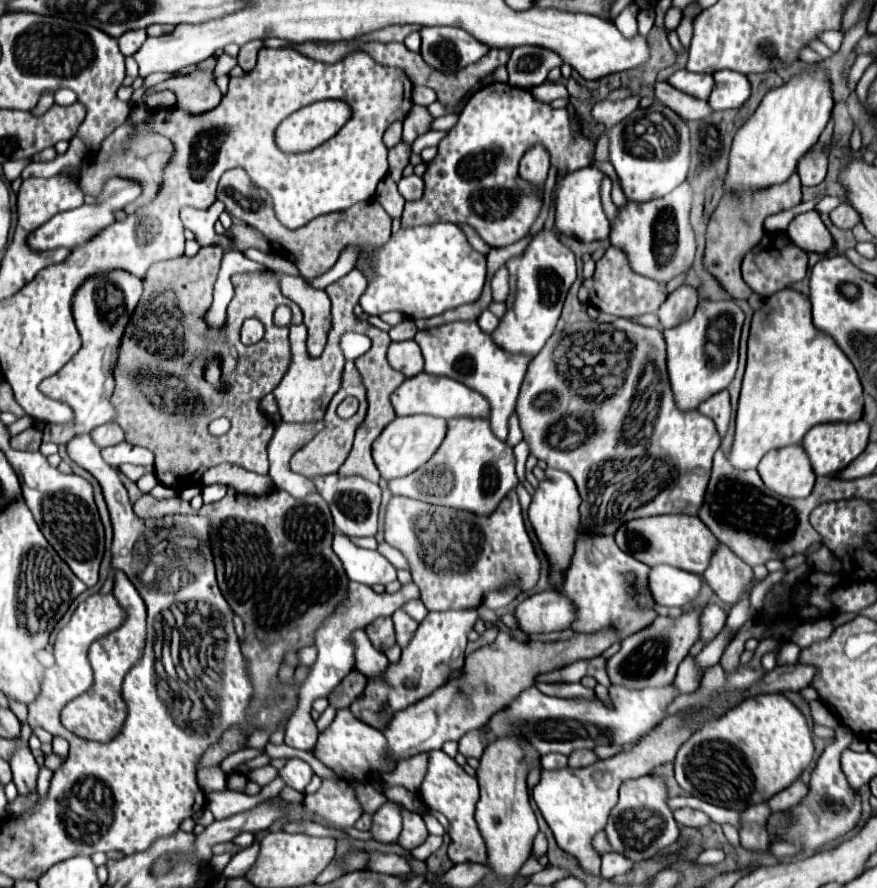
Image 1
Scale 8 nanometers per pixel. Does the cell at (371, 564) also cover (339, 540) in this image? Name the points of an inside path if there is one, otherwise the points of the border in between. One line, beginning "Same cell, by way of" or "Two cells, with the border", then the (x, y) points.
Same cell, by way of (354, 557)

